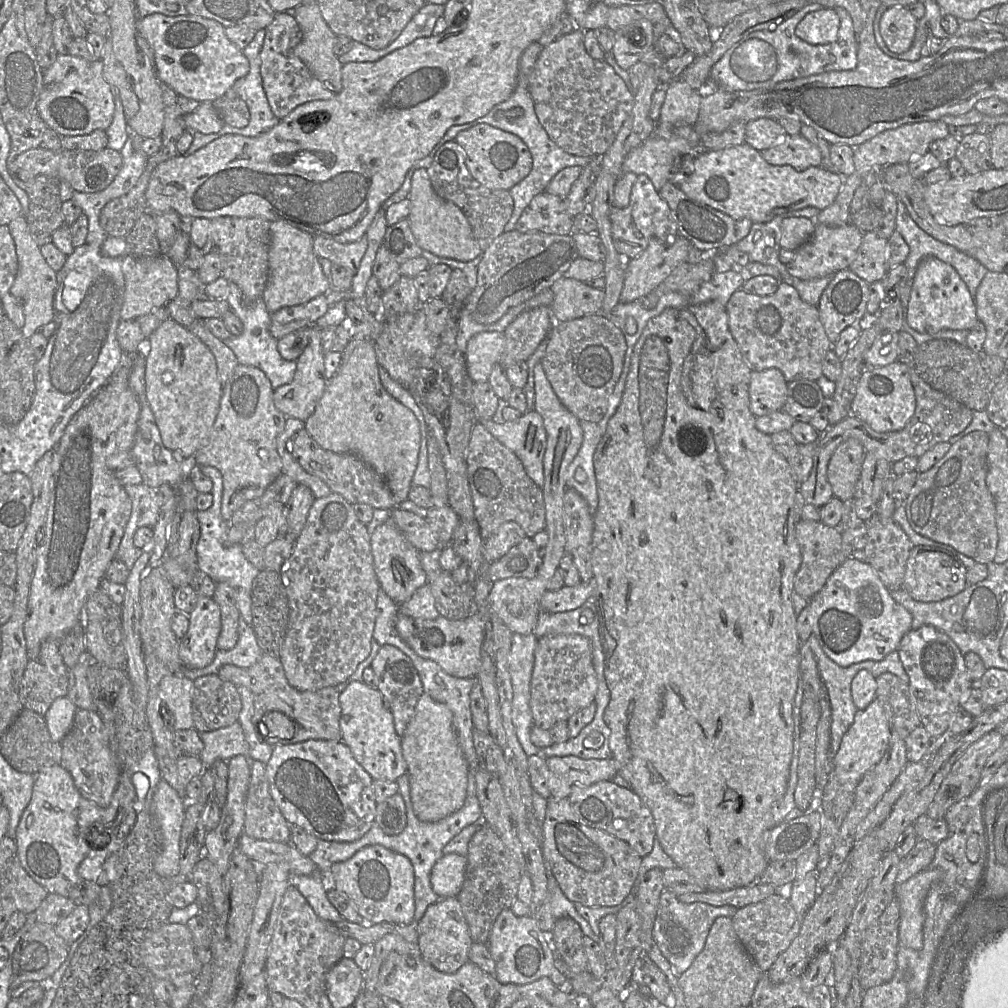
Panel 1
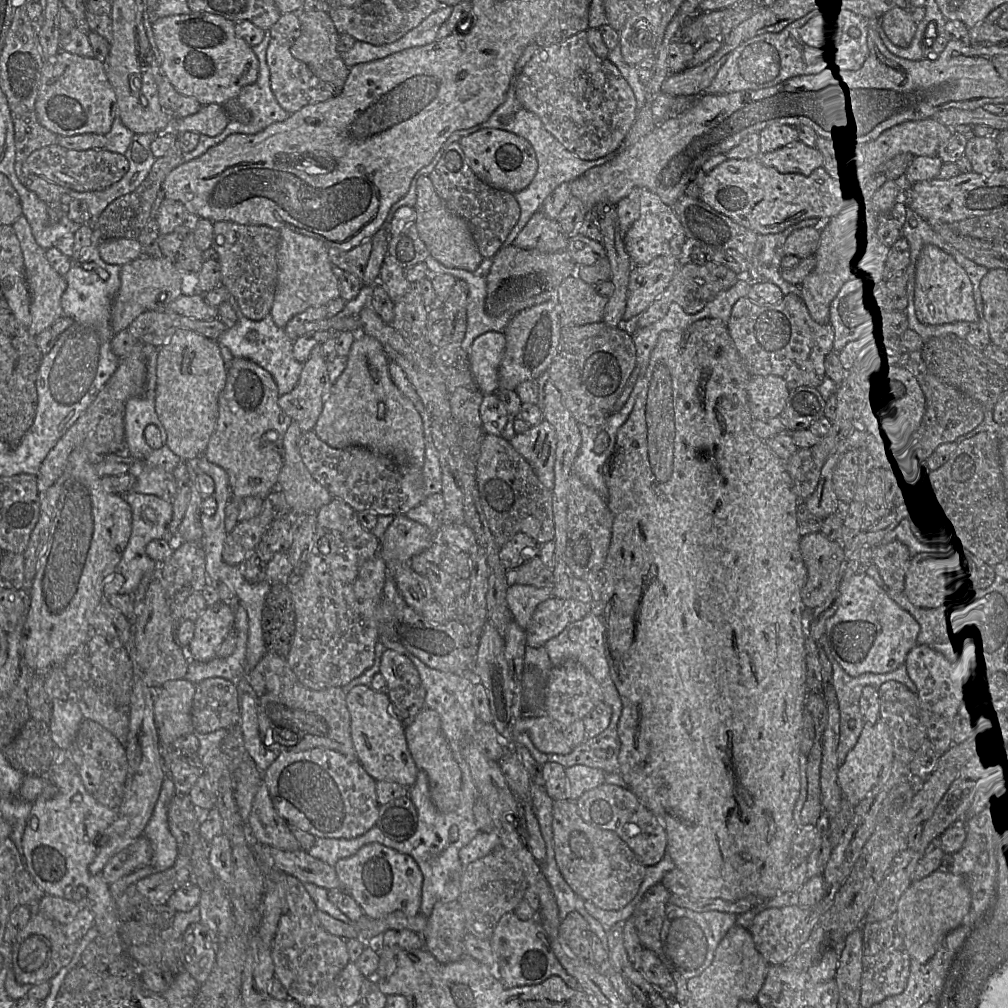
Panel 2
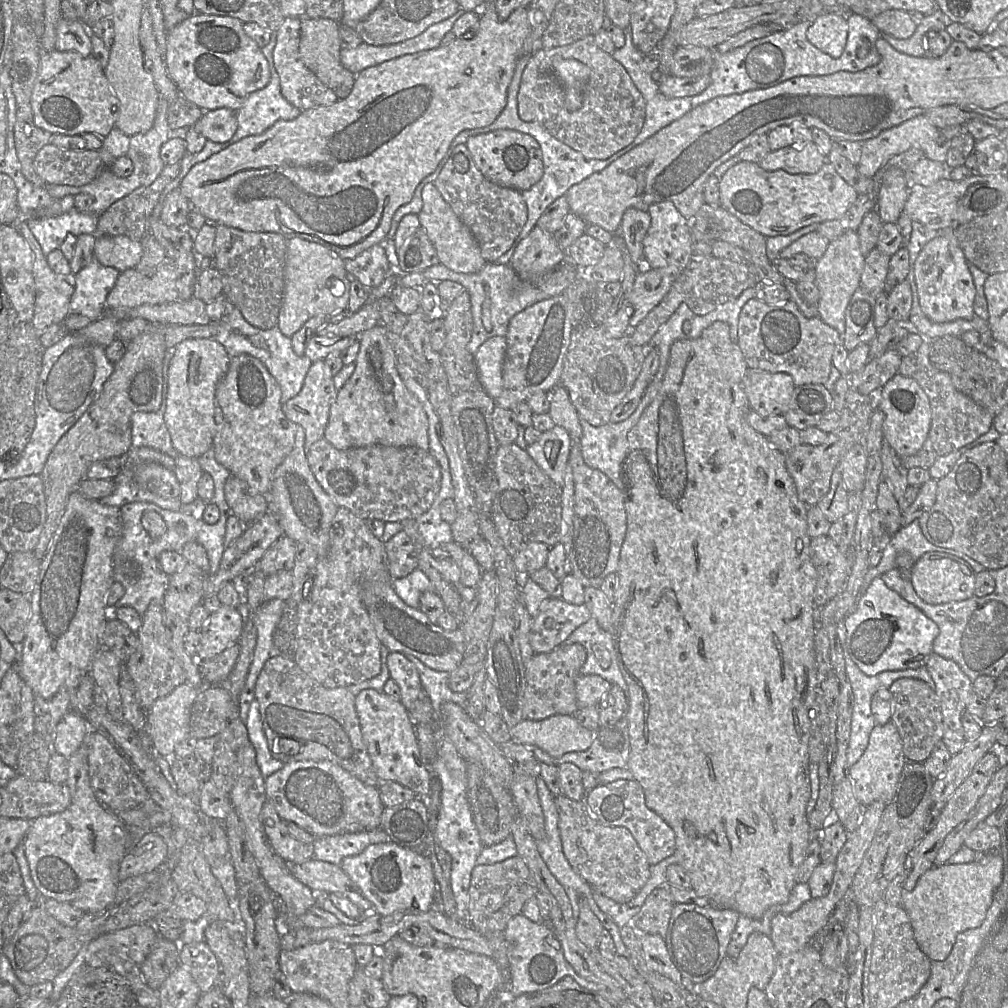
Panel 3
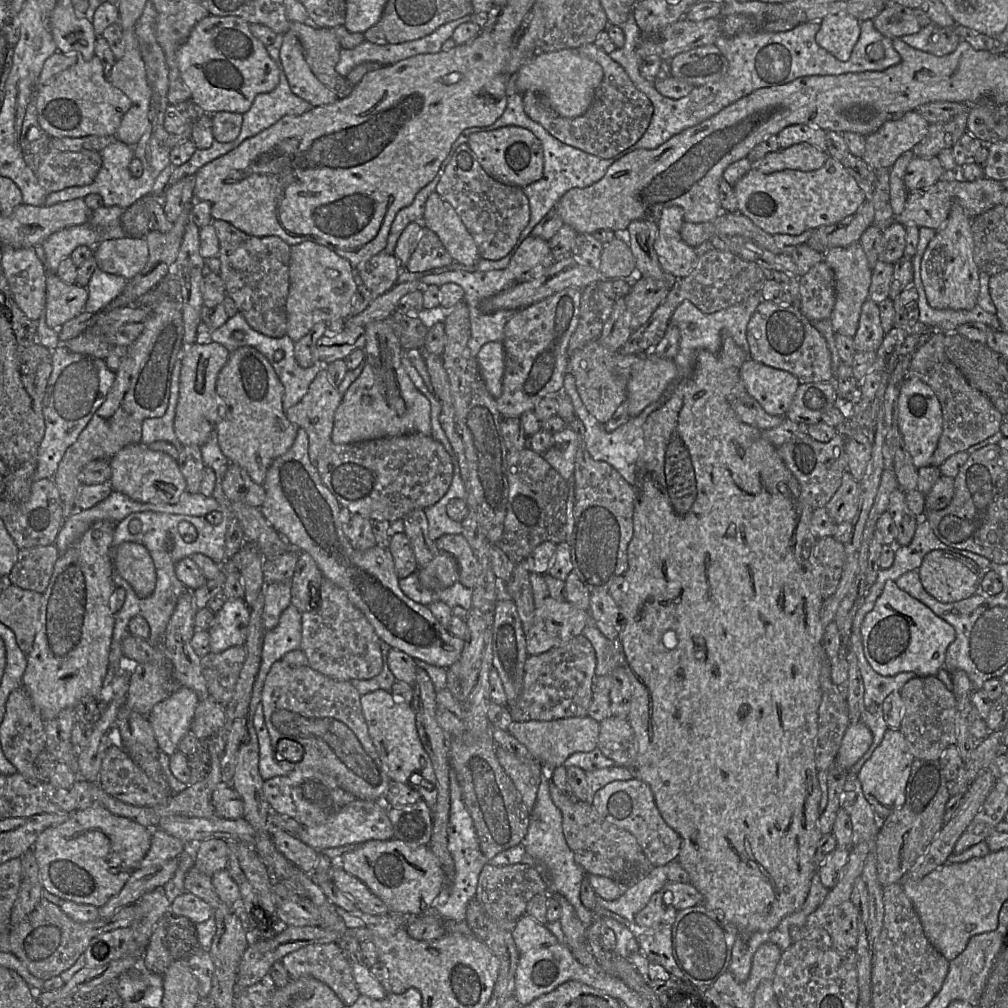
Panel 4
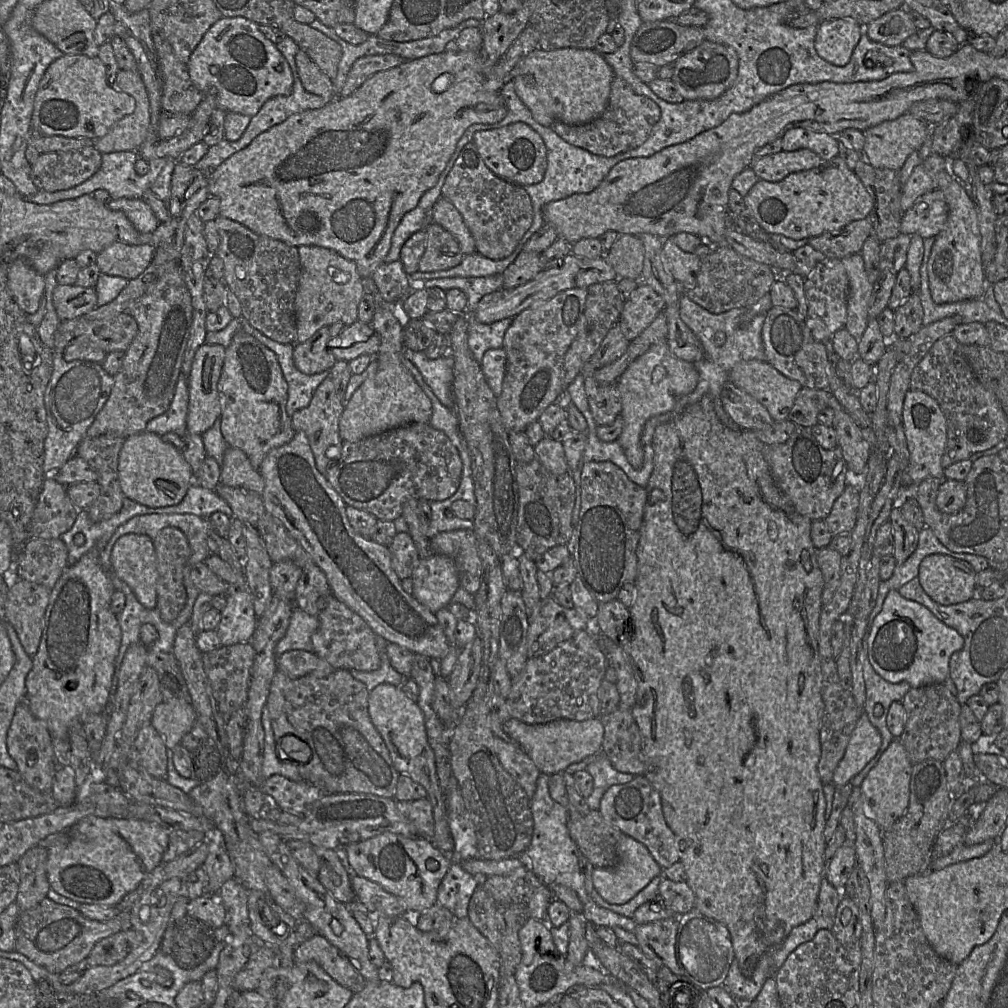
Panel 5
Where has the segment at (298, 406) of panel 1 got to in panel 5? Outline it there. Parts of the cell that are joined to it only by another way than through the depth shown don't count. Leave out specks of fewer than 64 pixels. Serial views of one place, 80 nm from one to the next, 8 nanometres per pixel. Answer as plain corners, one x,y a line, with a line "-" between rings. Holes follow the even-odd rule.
329,376
317,387
310,404
291,416
295,431
306,434
316,468
324,477
330,460
326,454
328,448
343,442
339,434
339,420
343,410
343,402
337,396

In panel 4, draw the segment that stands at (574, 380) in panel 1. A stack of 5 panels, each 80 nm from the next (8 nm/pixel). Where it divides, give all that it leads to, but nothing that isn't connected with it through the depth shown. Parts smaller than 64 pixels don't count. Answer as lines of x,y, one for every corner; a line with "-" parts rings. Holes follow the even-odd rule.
594,341
577,349
569,357
567,372
574,376
583,404
599,423
608,422
617,408
625,401
632,368
643,355
623,355
619,351
607,349
599,341

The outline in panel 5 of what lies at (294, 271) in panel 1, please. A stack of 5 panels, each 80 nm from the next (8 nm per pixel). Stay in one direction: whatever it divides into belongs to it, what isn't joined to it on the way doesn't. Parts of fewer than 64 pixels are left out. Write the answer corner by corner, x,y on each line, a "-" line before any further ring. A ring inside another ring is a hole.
303,245
299,246
298,253
301,264
301,276
294,302
296,315
297,338
296,342
302,343
312,337
320,328
330,326
336,322
343,322
346,326
358,320
358,306
364,295
362,277
357,271
356,264
338,254
336,251
320,247

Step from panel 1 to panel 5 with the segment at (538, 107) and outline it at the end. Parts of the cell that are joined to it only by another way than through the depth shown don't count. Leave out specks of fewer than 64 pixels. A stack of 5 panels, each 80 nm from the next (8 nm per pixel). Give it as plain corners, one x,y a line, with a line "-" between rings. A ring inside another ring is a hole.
615,76
611,83
608,105
598,118
581,125
556,121
550,128
571,145
596,155
611,157
643,144
660,117
661,109
656,102
647,96
635,93
626,81

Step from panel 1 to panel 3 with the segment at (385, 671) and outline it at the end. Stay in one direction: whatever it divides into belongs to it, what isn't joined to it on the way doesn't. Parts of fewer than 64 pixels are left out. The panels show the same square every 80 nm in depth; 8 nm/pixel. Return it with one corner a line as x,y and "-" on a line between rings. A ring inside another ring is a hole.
389,651
386,658
390,678
400,689
399,701
408,710
423,691
415,665
400,652

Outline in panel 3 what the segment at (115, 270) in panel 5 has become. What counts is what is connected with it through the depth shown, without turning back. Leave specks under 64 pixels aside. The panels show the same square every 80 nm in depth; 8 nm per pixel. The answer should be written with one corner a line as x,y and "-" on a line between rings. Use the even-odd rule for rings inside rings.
123,235
97,236
94,256
102,265
119,272
135,268
142,258
141,240
132,240

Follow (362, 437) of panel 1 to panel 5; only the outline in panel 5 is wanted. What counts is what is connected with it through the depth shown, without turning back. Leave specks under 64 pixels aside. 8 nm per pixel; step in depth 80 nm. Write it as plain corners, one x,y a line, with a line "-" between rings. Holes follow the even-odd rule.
382,298
378,301
371,322
372,328
381,338
379,350
373,358
378,363
377,371
367,378
345,403
339,420
342,441
357,442
411,423
430,423
431,401
401,362
404,345
402,316
398,307
399,303
388,303

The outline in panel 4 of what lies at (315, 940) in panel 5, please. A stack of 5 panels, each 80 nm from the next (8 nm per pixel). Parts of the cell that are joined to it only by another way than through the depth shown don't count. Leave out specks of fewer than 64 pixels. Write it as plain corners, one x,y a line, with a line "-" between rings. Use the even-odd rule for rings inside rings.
336,943
313,944
285,955
281,962
291,980
312,977
329,986
344,1006
351,1006
360,993
355,984
352,969
343,951

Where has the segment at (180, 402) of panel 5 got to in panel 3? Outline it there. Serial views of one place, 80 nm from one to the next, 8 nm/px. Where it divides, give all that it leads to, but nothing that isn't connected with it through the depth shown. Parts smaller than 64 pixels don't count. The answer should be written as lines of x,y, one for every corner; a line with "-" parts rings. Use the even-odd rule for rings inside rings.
164,383
161,407
157,412
135,412
131,416
131,436
133,449
149,447
171,456
178,457
164,422
167,384

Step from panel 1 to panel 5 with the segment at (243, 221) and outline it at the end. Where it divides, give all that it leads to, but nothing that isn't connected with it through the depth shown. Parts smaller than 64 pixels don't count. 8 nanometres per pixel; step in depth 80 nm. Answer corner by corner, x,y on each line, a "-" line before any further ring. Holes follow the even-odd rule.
218,216
214,220
220,242
216,255
224,263
223,281
238,298
242,316
263,335
281,344
297,344
297,327
294,302
301,276
298,248
283,241
254,233
244,225
229,218

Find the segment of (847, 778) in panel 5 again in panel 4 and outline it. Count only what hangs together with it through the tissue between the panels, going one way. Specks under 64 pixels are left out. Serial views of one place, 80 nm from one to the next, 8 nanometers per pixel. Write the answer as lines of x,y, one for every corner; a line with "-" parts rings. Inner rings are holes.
863,722
850,725
842,739
835,767
839,771
848,772
868,751
872,743
873,734

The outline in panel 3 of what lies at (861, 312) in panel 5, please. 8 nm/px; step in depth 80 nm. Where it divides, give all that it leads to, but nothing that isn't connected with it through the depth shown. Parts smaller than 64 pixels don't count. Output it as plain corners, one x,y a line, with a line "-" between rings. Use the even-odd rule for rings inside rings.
848,230
830,241
823,255
815,261
816,285
820,293
816,306
819,318
836,329
841,336
845,331
845,309
854,292
861,286
864,263
865,256
860,248
857,231
854,230

